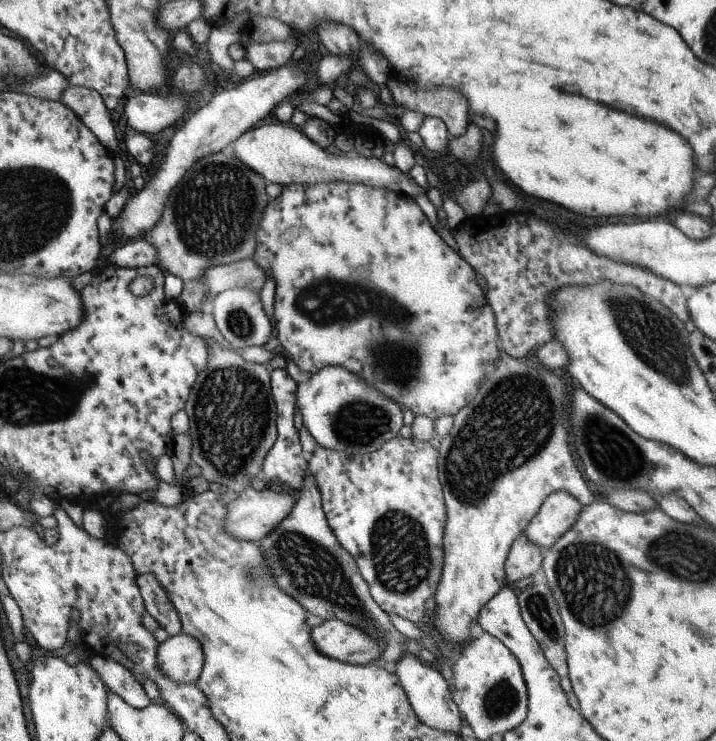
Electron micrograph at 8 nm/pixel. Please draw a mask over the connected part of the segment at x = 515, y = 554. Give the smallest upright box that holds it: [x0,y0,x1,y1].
[504,533,543,585]

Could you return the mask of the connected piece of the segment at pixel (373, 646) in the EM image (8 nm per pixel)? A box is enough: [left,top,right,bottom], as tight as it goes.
[310,617,384,665]

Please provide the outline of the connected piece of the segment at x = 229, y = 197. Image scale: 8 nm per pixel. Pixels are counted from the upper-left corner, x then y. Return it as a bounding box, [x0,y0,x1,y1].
[143,150,269,314]

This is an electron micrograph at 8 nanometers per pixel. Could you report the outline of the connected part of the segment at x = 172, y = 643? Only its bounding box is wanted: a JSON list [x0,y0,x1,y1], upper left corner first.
[155,632,203,683]

